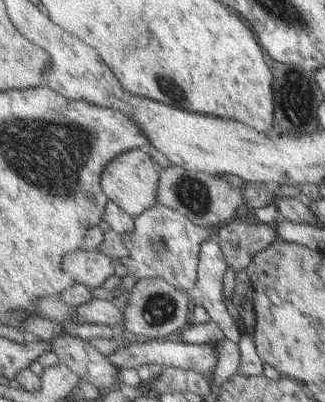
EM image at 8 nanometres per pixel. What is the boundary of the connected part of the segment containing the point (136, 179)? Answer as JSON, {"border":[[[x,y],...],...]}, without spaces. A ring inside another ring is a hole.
{"border":[[[144,149],[130,150],[114,158],[105,167],[101,177],[101,186],[108,199],[118,204],[126,213],[137,217],[158,205],[158,179],[161,177],[158,177],[156,165],[154,165],[152,157],[148,155],[148,151]]]}

